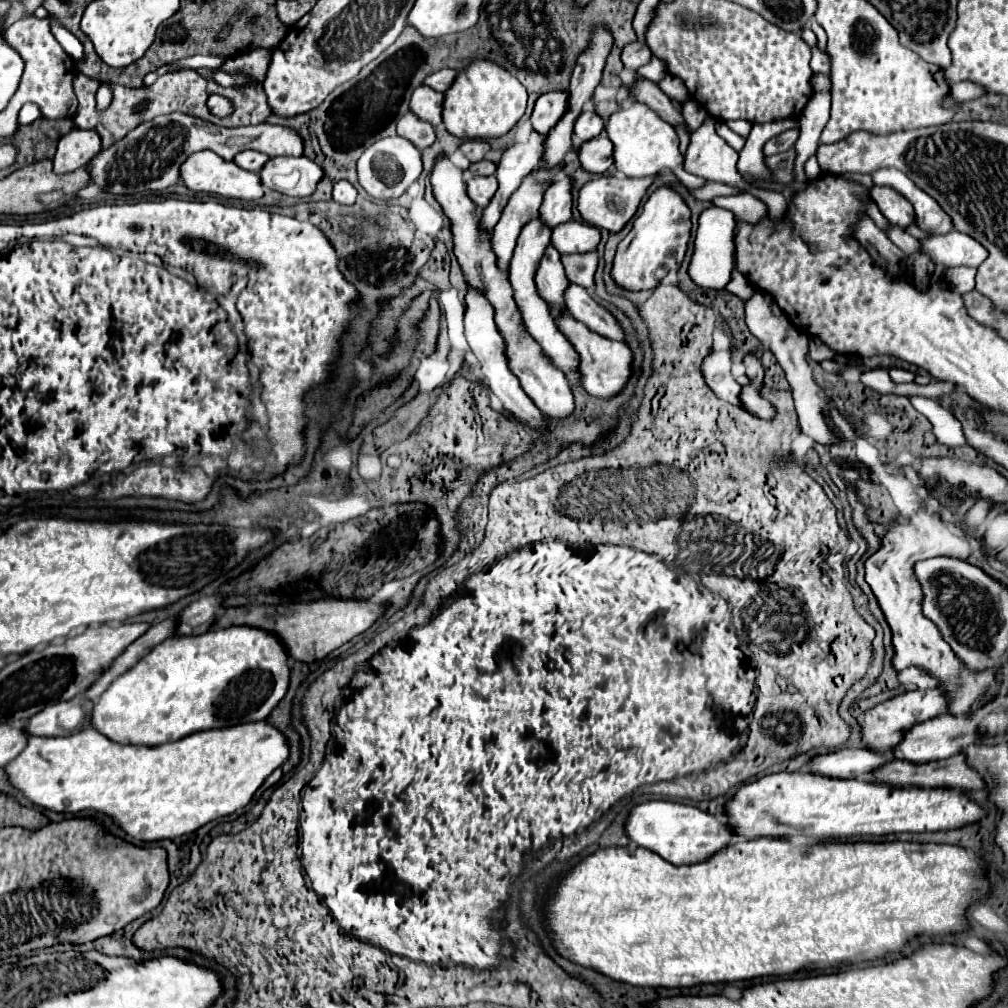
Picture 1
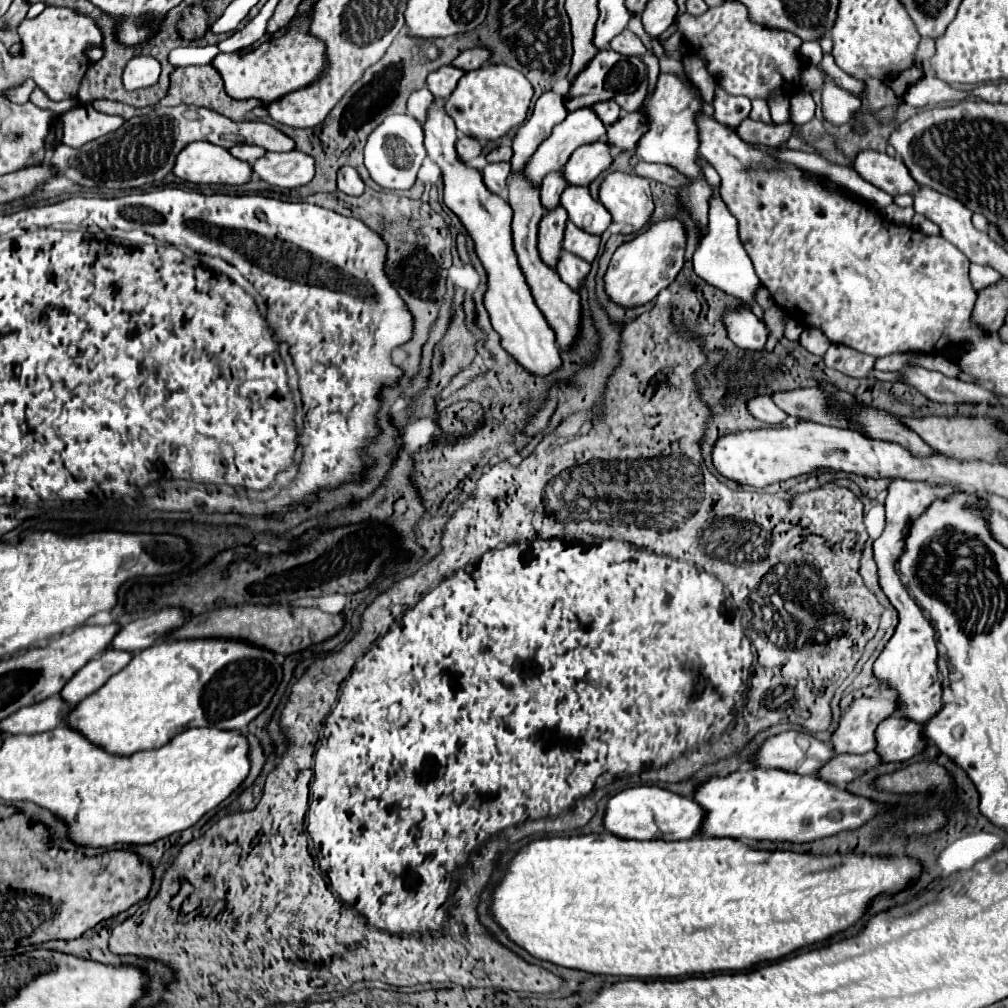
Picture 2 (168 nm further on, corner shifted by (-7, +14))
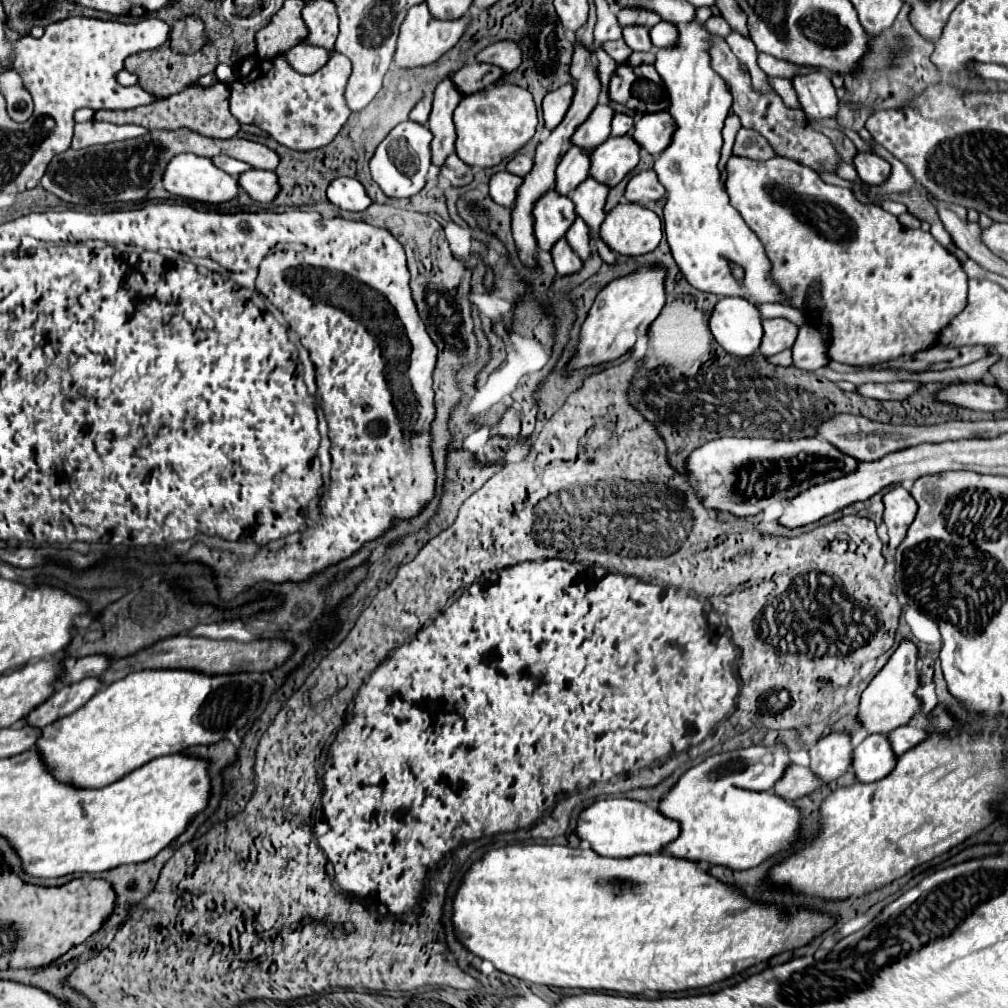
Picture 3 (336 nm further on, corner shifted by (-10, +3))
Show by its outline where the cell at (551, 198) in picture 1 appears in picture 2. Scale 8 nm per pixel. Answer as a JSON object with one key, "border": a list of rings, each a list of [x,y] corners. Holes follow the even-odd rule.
{"border":[[[598,140],[582,148],[576,148],[570,160],[566,162],[566,168],[562,170],[568,184],[590,184],[604,170],[608,170],[612,162],[614,158],[610,154],[610,144]]]}

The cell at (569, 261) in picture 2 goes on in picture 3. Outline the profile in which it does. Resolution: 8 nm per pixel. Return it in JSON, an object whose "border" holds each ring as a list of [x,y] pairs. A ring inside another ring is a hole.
{"border":[[[559,239],[553,245],[551,255],[553,255],[553,263],[555,263],[555,269],[557,269],[559,277],[573,275],[573,273],[577,273],[583,267],[583,261],[573,253],[573,249],[567,245],[565,239]]]}

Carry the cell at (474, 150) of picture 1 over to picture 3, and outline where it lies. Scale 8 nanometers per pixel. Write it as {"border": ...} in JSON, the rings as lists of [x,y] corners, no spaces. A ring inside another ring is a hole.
{"border":[[[457,153],[449,155],[441,167],[441,175],[451,181],[451,185],[469,185],[473,181],[473,167],[457,157]]]}

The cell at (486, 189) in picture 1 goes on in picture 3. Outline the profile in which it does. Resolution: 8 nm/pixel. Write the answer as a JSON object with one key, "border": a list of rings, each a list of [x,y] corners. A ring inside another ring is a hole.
{"border":[[[507,171],[495,173],[495,175],[491,177],[491,181],[489,181],[489,185],[491,185],[489,195],[491,195],[491,199],[493,199],[495,203],[503,205],[503,207],[511,207],[513,201],[515,201],[515,191],[517,191],[517,187],[521,185],[521,181],[523,181],[521,177],[511,175],[511,173],[507,173]]]}

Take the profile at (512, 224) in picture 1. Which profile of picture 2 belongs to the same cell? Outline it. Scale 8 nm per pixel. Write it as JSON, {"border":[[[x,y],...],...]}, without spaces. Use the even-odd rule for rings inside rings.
{"border":[[[578,108],[578,110],[570,112],[570,114],[566,116],[566,120],[562,120],[562,122],[552,130],[552,134],[538,146],[538,150],[534,152],[534,156],[528,160],[526,174],[530,174],[530,180],[536,180],[536,184],[540,186],[542,176],[546,176],[546,174],[552,172],[552,170],[562,168],[562,166],[568,162],[570,154],[572,154],[578,146],[584,146],[584,144],[602,140],[604,136],[606,136],[606,128],[604,128],[602,120],[596,116],[596,112],[592,112],[592,108]]]}

